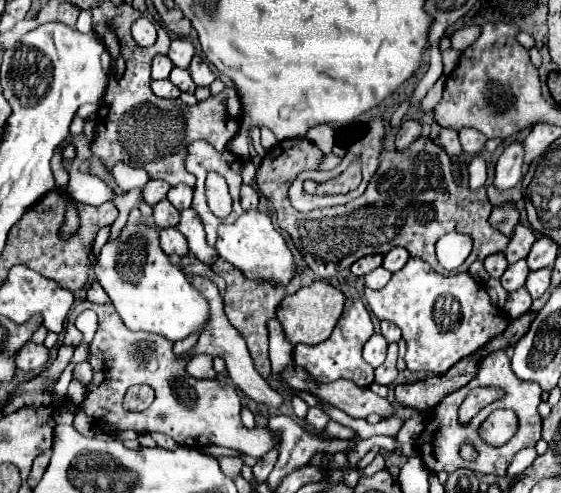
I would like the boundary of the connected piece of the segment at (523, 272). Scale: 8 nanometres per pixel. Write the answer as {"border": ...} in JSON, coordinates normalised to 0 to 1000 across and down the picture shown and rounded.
{"border":[[[927,527],[927,531],[913,535],[913,540],[906,540],[906,548],[898,552],[898,560],[891,564],[898,588],[916,592],[916,588],[930,584],[934,572],[938,572],[938,564],[941,564],[941,552],[945,552],[945,548],[941,548],[941,540],[938,540],[938,527]]]}

